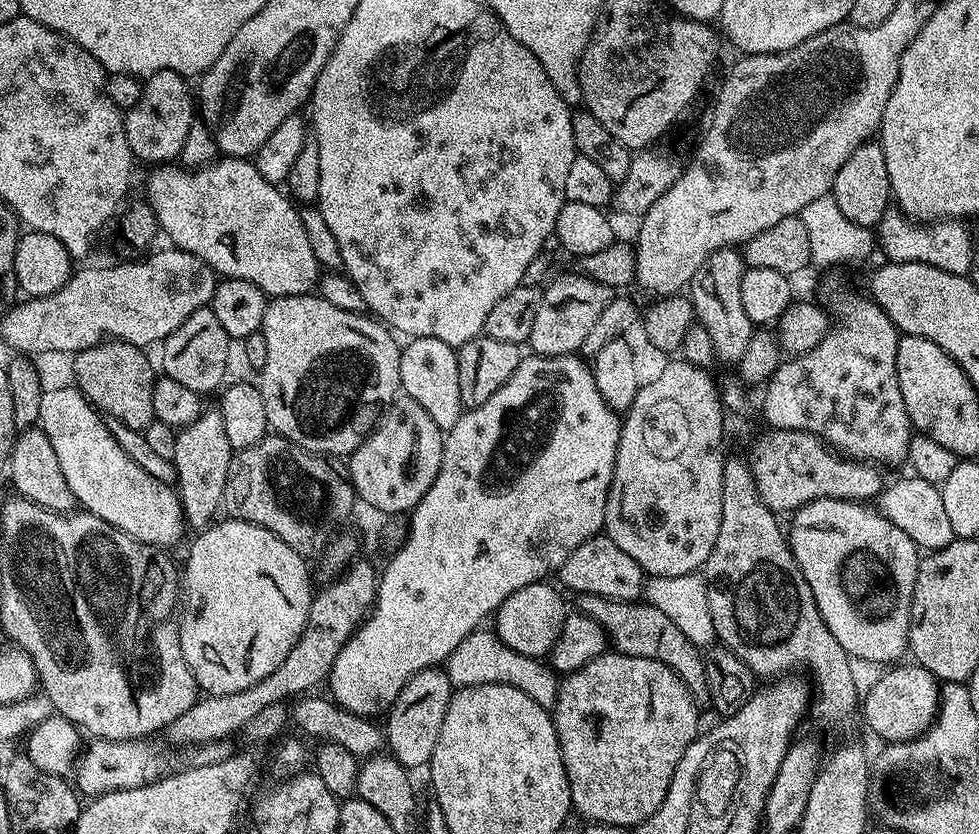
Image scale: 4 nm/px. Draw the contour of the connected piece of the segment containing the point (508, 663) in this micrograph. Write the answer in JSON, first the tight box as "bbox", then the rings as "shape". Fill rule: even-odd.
{"bbox":[446,630,560,710],"shape":[[[477,630],[470,633],[462,642],[458,642],[456,649],[448,655],[446,671],[453,689],[469,688],[479,684],[505,684],[514,686],[514,690],[522,690],[538,706],[549,710],[556,706],[556,695],[560,689],[557,673],[543,659],[518,654],[518,650],[510,650],[495,634],[495,631]]]}

